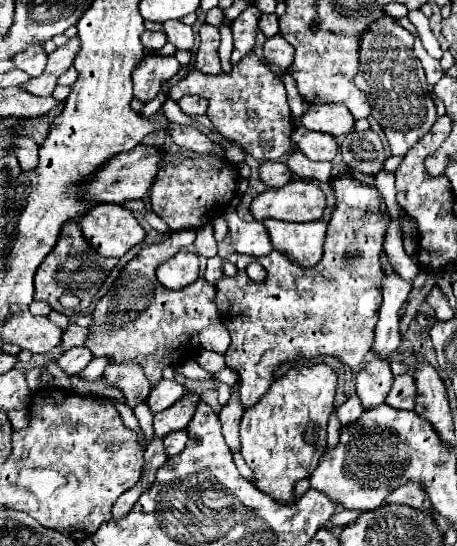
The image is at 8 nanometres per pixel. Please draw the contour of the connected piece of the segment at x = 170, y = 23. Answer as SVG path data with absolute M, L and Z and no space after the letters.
M167 20L163 23L168 42L176 46L176 50L192 50L194 46L194 32L190 26L182 24L180 20Z

